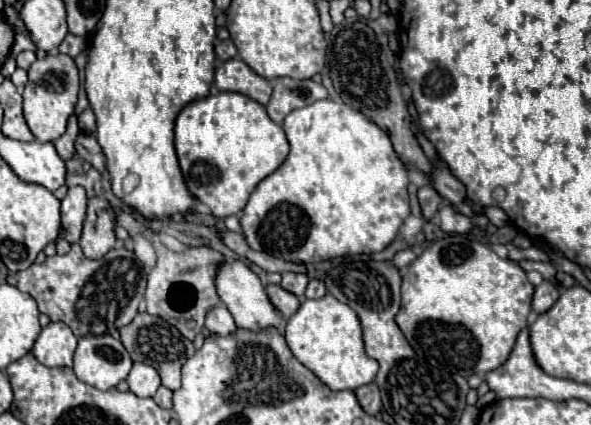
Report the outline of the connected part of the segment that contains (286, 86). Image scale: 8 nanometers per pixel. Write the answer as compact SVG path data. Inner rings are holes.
M277 78L277 84L273 86L271 100L267 102L265 108L273 122L283 124L283 120L289 112L309 106L323 98L327 98L327 90L323 84L317 84L313 80Z

